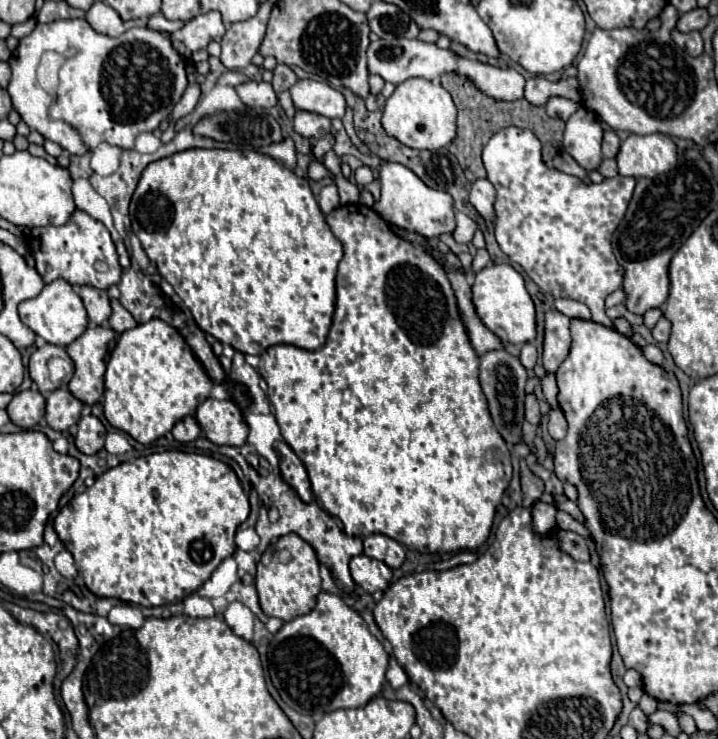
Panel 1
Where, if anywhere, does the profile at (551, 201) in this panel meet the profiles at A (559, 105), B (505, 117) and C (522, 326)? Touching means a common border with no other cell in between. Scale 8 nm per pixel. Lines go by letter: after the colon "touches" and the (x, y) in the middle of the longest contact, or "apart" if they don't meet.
A: apart
B: touches (521, 128)
C: touches (518, 268)

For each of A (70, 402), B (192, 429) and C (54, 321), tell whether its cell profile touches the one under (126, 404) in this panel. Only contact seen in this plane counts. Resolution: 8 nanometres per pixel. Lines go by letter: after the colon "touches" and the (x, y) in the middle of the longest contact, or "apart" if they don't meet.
A: apart
B: touches (179, 420)
C: apart

